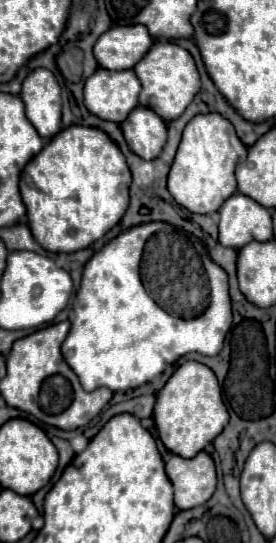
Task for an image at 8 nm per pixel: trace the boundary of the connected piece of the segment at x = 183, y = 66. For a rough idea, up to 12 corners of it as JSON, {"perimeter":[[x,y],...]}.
{"perimeter":[[156,40],[134,72],[140,106],[176,120],[200,90],[194,58]]}

